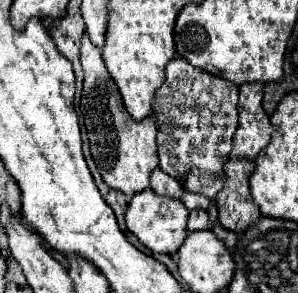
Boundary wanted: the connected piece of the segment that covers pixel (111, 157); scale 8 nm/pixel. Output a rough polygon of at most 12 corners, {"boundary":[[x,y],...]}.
{"boundary":[[82,36],[90,152],[128,196],[158,166],[156,120],[124,108],[100,48]]}

